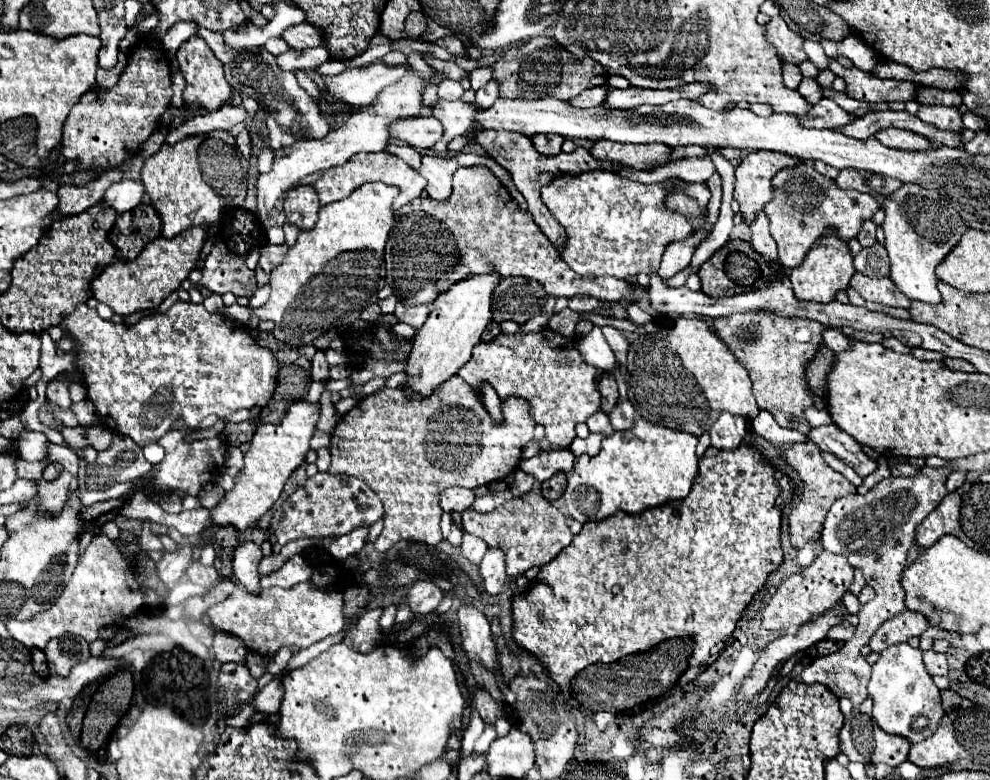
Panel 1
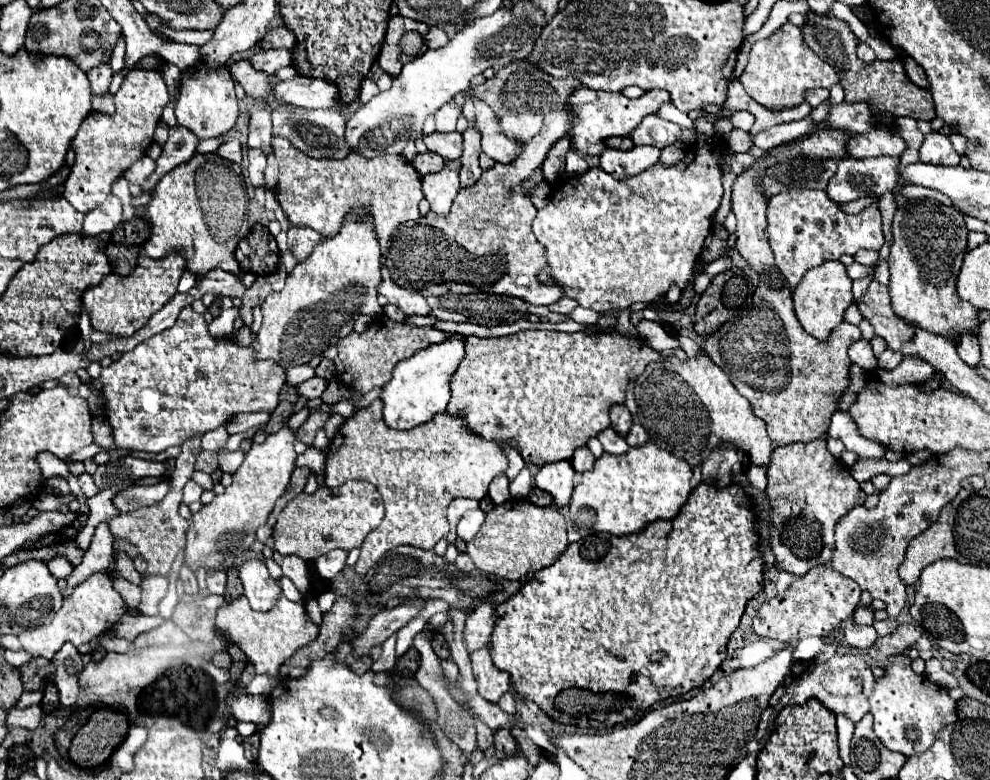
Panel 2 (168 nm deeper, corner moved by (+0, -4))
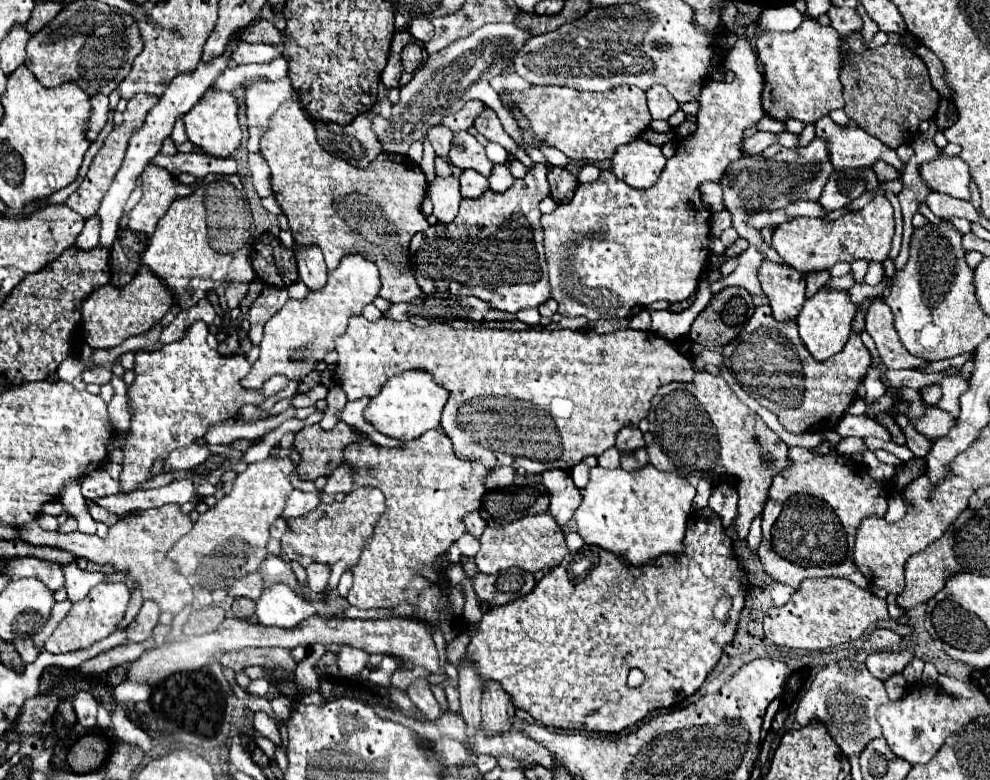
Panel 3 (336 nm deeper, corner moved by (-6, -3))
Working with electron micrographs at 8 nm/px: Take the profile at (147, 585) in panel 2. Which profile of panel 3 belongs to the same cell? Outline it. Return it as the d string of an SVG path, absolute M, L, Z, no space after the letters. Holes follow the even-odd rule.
M144 602L140 614L128 626L128 640L130 642L148 640L152 628L158 624L158 618L160 618L160 606L156 606L156 602Z

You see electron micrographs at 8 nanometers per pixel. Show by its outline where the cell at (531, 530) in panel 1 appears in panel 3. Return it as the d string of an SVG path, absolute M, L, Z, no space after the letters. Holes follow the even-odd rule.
M550 512L544 514L534 514L534 516L524 516L518 518L516 522L508 524L498 524L498 522L488 522L486 530L482 532L480 538L480 552L476 554L476 566L480 572L494 574L504 568L530 568L530 572L538 570L552 570L556 568L564 556L568 554L564 530L556 524L556 520L550 516Z

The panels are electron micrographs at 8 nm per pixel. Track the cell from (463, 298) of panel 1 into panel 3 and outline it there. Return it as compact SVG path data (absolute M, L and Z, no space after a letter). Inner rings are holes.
M406 370L404 374L392 376L380 390L376 398L370 400L364 418L370 422L378 432L398 438L398 440L414 440L426 430L440 428L440 414L444 404L448 402L450 394L444 390L426 370Z

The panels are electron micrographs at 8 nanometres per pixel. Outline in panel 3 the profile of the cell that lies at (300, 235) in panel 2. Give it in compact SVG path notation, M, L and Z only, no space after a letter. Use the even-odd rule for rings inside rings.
M312 244L312 246L294 246L296 254L296 264L298 264L298 274L300 280L310 288L318 290L326 284L326 264L322 258L322 250Z

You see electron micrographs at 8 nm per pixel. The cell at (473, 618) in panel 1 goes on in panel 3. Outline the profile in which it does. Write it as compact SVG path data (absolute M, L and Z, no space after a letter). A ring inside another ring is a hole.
M488 680L482 690L482 726L488 734L510 730L510 720L514 716L514 706L510 694L502 690L498 682Z

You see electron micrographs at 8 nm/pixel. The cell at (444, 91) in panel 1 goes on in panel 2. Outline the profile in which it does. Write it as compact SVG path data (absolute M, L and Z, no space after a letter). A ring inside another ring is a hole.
M452 99L452 103L448 103L446 107L436 111L436 131L438 133L450 133L456 129L456 121L462 115L462 109L456 105L456 101Z

